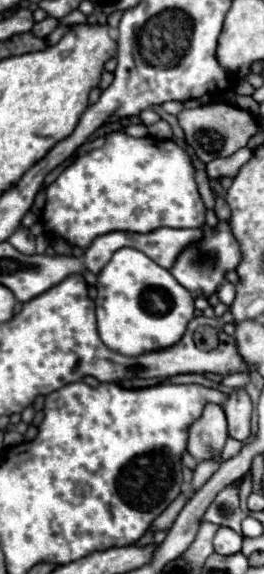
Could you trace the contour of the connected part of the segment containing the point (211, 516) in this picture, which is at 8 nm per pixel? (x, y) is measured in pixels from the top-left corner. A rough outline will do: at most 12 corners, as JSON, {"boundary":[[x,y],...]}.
{"boundary":[[226,486],[204,520],[242,534],[238,488]]}

